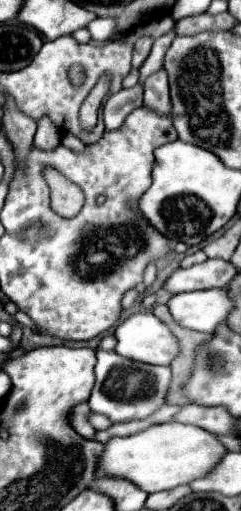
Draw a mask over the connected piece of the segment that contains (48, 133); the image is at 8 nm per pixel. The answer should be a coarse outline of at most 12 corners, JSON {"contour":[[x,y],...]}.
{"contour":[[43,116],[37,122],[35,146],[55,148],[61,132]]}

